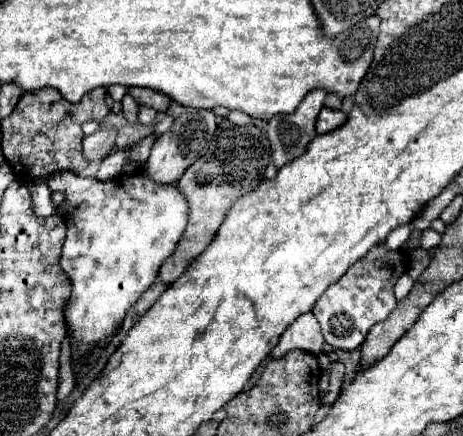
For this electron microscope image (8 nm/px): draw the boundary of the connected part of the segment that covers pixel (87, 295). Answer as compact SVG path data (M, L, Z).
M56 172L48 178L52 192L60 190L66 194L68 204L64 206L64 218L68 226L68 236L62 248L62 270L72 280L72 298L66 304L66 322L72 328L72 368L78 370L82 358L100 340L112 336L122 324L128 308L142 296L142 292L154 282L162 262L174 252L186 224L188 224L188 204L178 192L176 184L158 184L138 174L122 174L116 180L100 182L94 178L80 178L74 172Z

